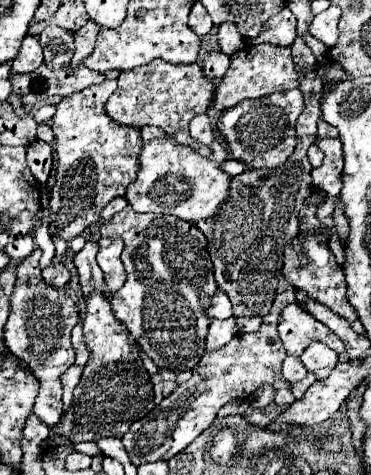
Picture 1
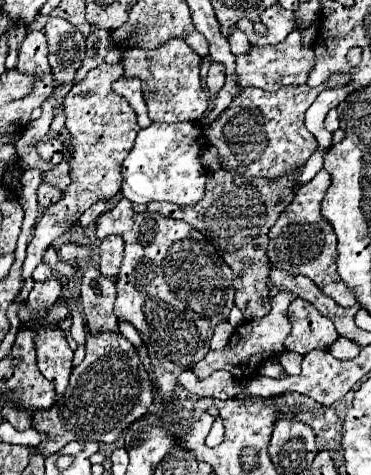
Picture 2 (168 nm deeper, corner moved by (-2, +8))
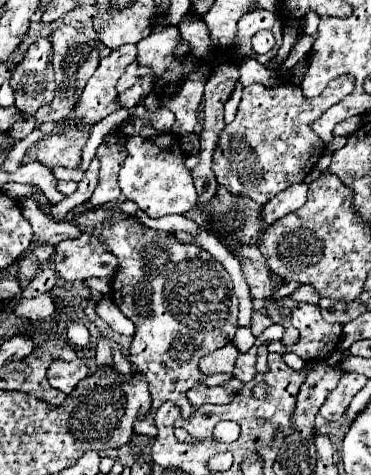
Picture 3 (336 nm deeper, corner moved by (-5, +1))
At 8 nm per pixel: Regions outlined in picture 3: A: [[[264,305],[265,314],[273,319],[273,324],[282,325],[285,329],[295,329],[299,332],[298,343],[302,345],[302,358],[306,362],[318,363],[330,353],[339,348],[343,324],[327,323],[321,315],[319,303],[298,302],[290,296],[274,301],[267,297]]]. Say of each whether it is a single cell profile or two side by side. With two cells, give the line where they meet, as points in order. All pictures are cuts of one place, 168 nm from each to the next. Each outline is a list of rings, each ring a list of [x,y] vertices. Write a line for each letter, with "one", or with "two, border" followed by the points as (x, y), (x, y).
A: one

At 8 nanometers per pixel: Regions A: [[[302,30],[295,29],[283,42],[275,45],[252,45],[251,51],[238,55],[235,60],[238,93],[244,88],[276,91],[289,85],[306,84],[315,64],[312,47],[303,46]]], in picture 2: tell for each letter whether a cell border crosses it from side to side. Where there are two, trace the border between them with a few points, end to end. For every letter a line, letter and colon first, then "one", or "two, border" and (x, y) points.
A: one

